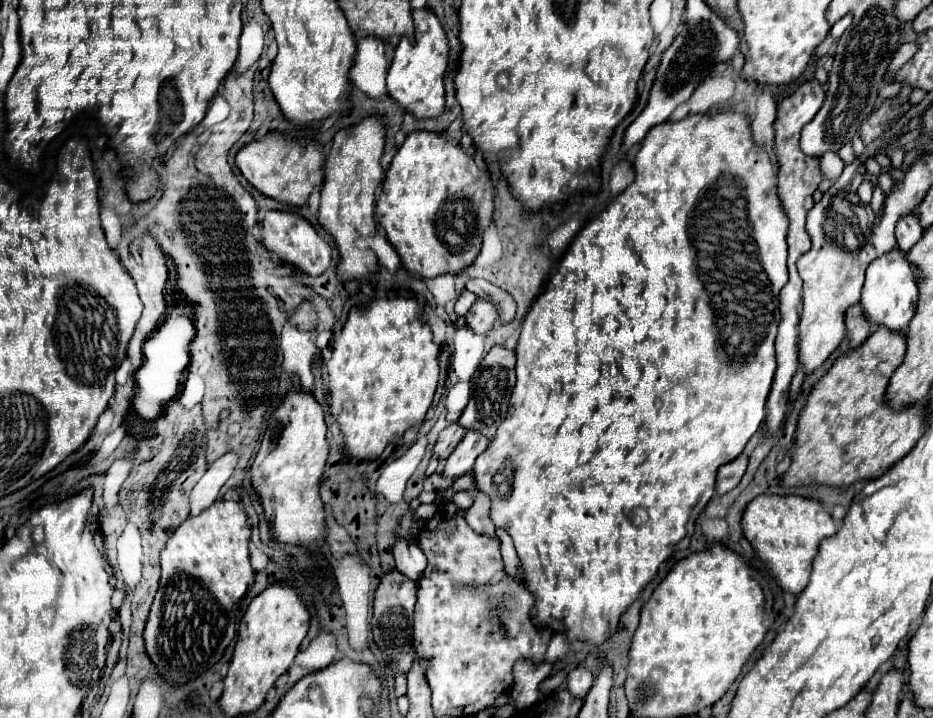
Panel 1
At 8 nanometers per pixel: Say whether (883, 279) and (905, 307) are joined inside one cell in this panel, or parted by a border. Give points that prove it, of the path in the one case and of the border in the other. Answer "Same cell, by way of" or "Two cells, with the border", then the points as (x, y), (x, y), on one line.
Same cell, by way of (905, 300)

